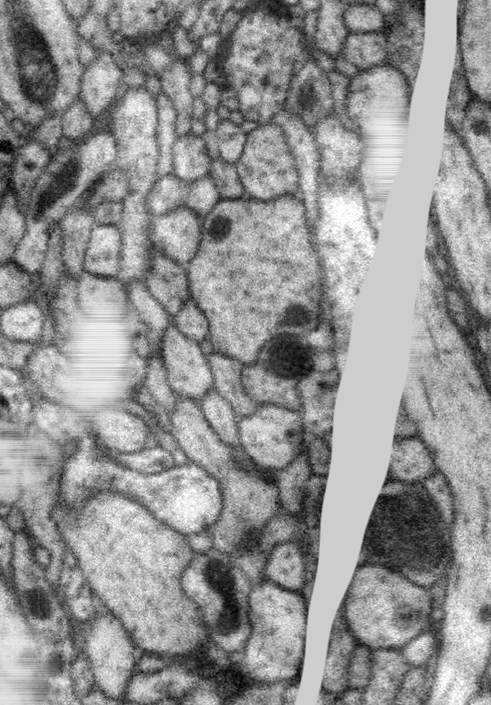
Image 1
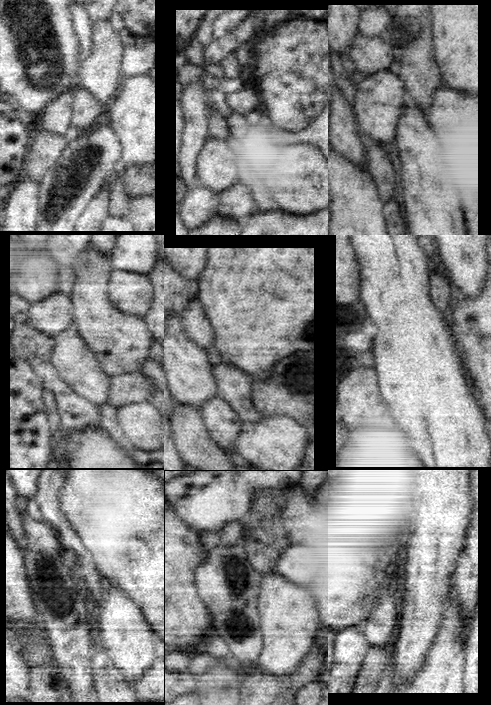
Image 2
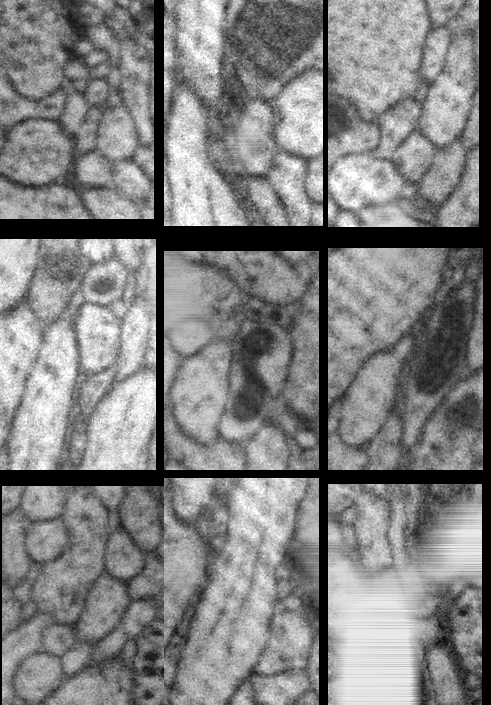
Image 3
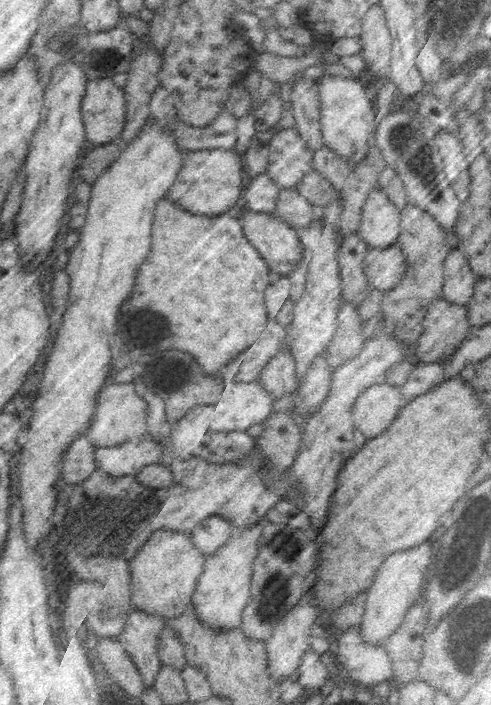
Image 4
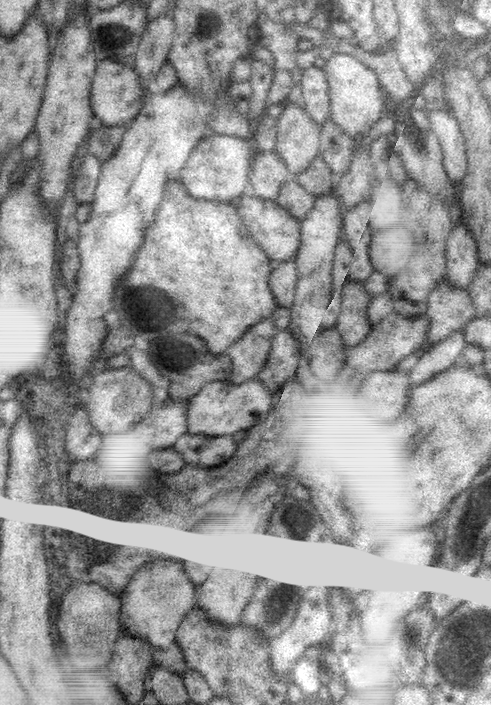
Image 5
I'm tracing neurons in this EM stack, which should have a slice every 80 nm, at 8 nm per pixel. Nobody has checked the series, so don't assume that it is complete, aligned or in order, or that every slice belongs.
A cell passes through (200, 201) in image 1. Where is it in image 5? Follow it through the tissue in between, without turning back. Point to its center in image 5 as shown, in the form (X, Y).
(269, 171)

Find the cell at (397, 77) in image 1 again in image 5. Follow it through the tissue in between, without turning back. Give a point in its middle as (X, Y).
(118, 93)

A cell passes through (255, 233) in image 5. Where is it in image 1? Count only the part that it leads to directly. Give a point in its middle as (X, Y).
(177, 234)

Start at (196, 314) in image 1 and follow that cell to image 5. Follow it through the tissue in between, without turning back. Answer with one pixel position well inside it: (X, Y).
(283, 280)

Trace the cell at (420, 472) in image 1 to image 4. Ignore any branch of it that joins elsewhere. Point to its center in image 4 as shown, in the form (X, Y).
(127, 460)

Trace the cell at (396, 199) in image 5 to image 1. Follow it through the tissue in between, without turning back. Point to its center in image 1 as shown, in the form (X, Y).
(101, 254)

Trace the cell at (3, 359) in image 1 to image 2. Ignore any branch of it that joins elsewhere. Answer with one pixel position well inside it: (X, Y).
(27, 343)

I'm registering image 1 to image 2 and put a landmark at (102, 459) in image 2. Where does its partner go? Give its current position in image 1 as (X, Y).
(75, 458)

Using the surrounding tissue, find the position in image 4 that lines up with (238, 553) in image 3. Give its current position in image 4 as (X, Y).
(75, 325)

